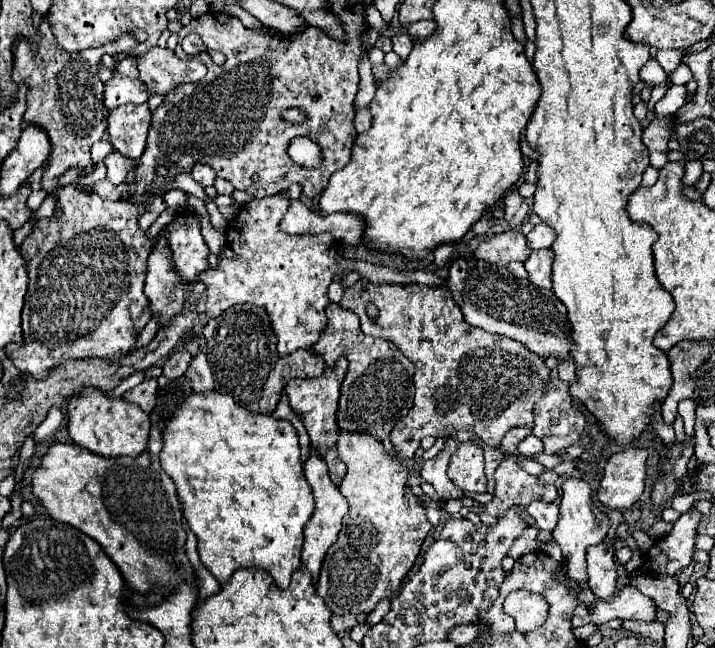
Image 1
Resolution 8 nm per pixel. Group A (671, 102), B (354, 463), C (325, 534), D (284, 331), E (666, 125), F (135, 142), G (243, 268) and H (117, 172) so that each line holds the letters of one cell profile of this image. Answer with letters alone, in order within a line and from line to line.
A
B
C
D G
E
F
H

